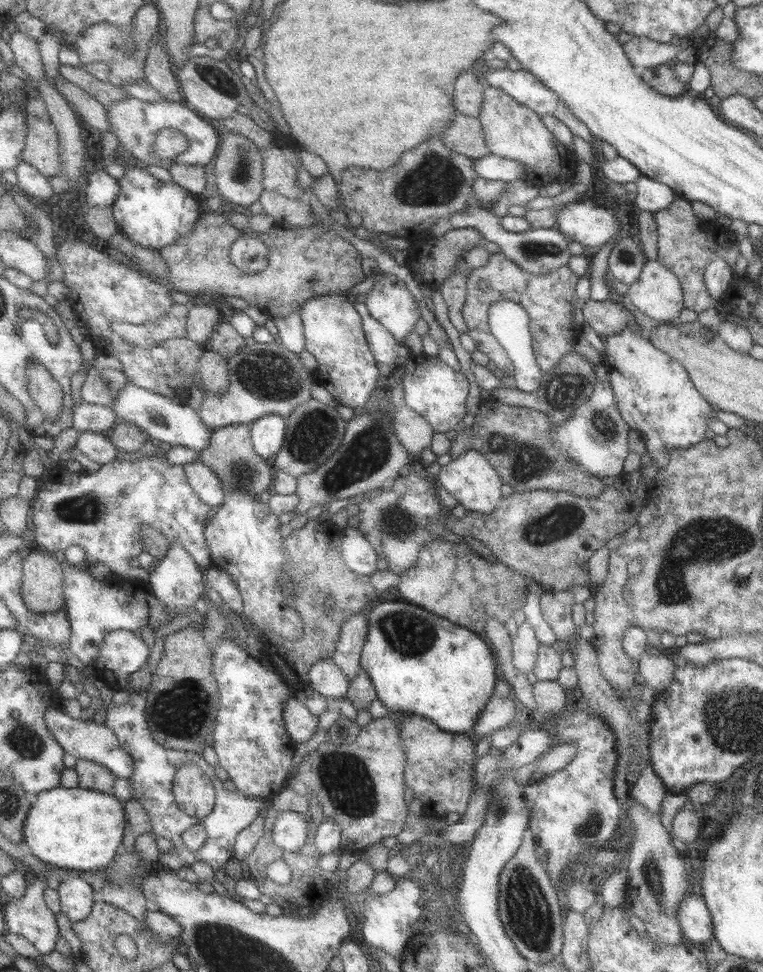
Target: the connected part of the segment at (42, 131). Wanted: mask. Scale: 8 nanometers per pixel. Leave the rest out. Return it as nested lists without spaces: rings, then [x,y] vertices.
[[[38,95],[29,99],[25,108],[28,137],[23,153],[24,161],[36,166],[48,177],[63,173],[62,139],[48,104]]]

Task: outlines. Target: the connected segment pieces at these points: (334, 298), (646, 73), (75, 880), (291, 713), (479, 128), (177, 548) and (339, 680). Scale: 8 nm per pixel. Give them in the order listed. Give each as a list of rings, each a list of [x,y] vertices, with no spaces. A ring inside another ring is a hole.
[[[319,295],[309,299],[299,311],[304,322],[306,350],[318,363],[314,373],[317,383],[322,384],[341,405],[351,409],[367,407],[378,388],[380,368],[355,302],[349,302],[346,295]]]
[[[666,64],[640,68],[638,73],[642,82],[662,96],[679,97],[687,93],[687,87],[679,82],[680,80],[676,78],[673,70]]]
[[[78,876],[60,881],[57,888],[62,902],[63,913],[73,922],[86,920],[94,910],[94,903],[99,895],[89,884],[89,880]]]
[[[295,696],[286,702],[286,727],[294,741],[304,743],[314,737],[319,726],[319,718],[309,712],[305,704],[301,704]]]
[[[458,114],[441,139],[453,150],[473,159],[491,154],[480,118]]]
[[[175,543],[163,559],[156,561],[150,571],[150,586],[154,594],[166,603],[167,610],[184,612],[203,596],[203,592],[208,590],[205,571],[206,569],[198,564],[183,545]]]
[[[333,659],[316,662],[309,673],[310,686],[329,702],[338,702],[350,692],[350,678]]]

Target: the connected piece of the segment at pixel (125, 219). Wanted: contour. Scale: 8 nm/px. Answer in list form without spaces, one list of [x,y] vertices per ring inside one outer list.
[[[129,166],[120,182],[122,189],[113,206],[114,215],[120,232],[135,244],[157,250],[175,245],[179,239],[189,237],[193,233],[205,213],[201,210],[198,195],[189,192],[175,181],[159,180],[147,167]]]

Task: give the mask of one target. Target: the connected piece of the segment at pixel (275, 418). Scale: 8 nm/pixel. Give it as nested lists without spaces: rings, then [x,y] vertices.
[[[269,414],[251,425],[252,440],[257,454],[268,459],[277,455],[285,444],[288,421],[277,414]]]

